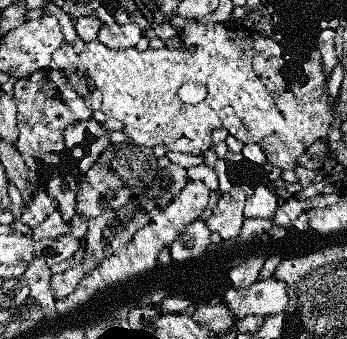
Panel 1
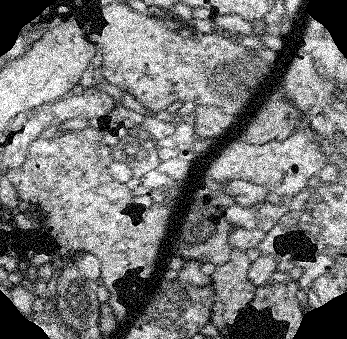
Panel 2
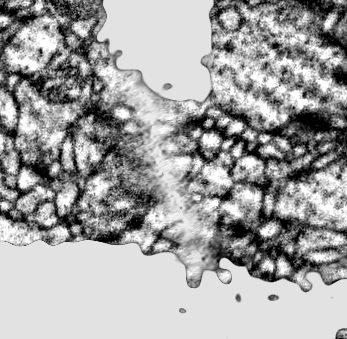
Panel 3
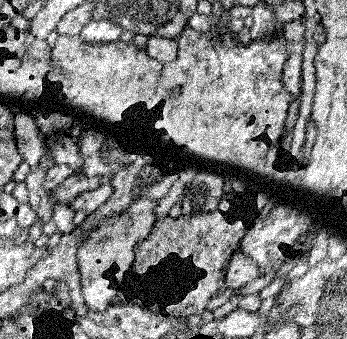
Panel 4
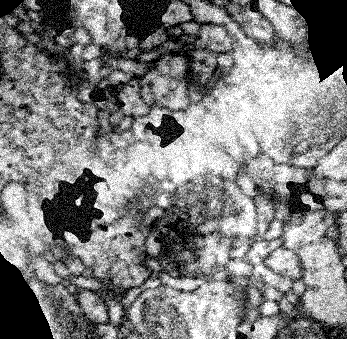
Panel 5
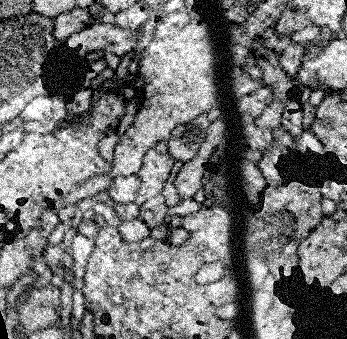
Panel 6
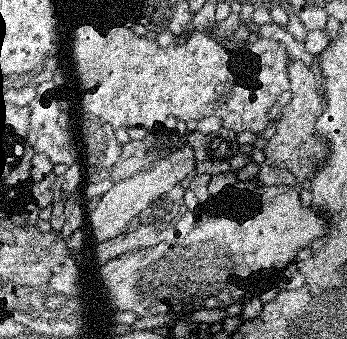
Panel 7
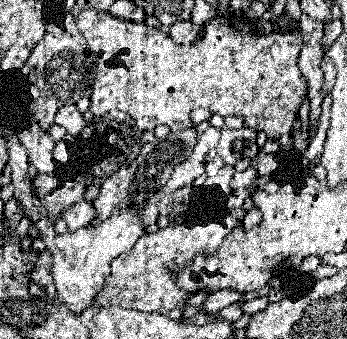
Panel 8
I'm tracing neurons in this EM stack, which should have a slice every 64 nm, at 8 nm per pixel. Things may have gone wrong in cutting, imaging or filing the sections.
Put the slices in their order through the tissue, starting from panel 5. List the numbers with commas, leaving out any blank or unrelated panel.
5, 3, 1, 6, 4, 8, 2, 7

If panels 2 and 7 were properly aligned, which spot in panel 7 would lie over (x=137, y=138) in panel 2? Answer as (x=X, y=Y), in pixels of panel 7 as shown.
(x=228, y=159)

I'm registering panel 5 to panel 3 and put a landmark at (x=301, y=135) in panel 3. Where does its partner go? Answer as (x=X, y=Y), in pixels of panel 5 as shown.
(x=77, y=73)

